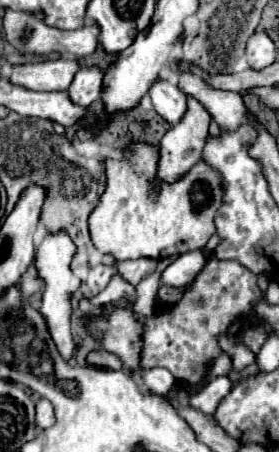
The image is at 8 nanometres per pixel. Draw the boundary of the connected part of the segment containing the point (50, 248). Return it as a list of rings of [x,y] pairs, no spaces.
[[[59,230],[53,234],[47,232],[35,250],[35,270],[37,270],[39,280],[43,282],[43,296],[41,296],[39,312],[47,320],[47,328],[51,332],[51,338],[55,340],[55,346],[65,360],[69,360],[75,352],[75,342],[71,336],[71,310],[73,310],[71,298],[79,290],[79,284],[81,284],[81,280],[69,268],[75,252],[77,252],[75,242],[67,234],[67,230]]]

